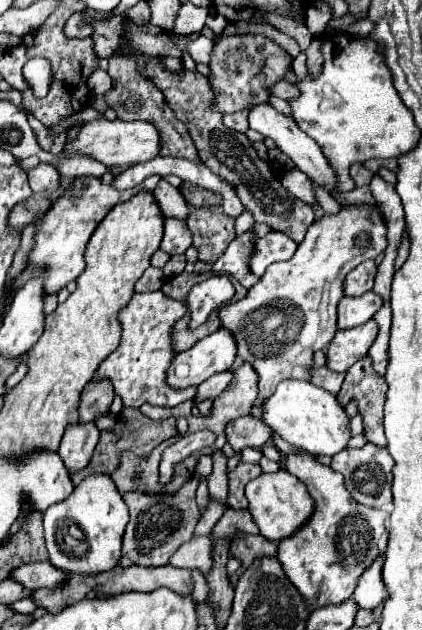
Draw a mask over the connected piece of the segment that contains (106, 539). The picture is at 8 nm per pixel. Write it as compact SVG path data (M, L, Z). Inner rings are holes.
M89 475L89 477L85 477L67 499L51 505L45 511L43 527L45 527L49 561L57 569L73 571L73 573L97 573L97 571L113 569L117 565L119 557L121 557L121 539L123 539L123 531L125 531L127 521L129 521L127 505L123 501L123 497L119 495L117 485L111 479L111 475ZM59 519L73 519L81 527L81 531L85 533L89 549L83 557L69 557L57 547L57 543L55 543L55 523Z

